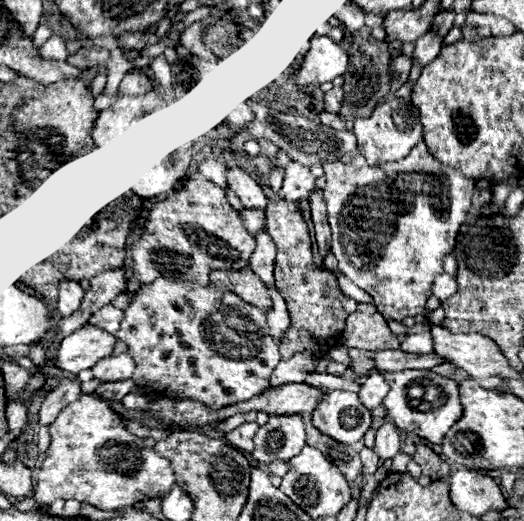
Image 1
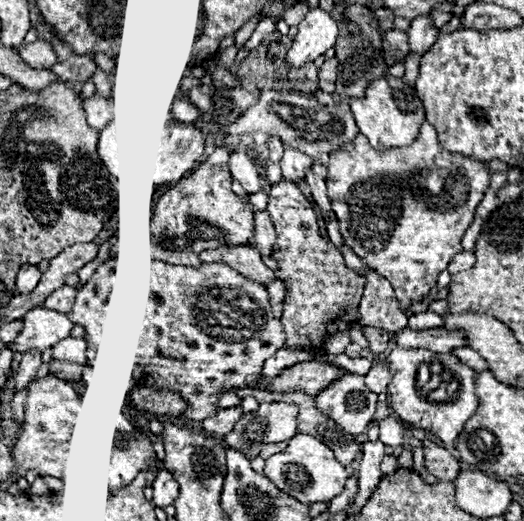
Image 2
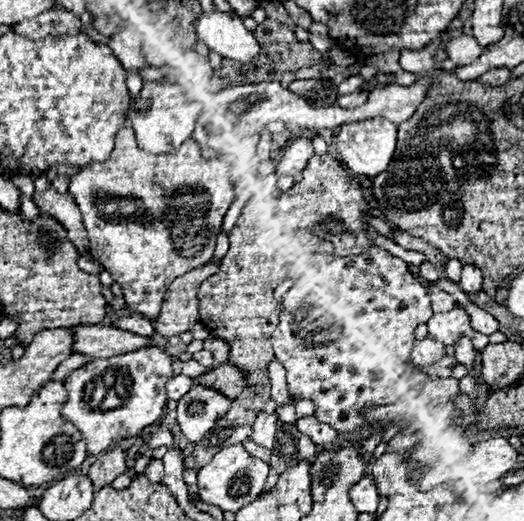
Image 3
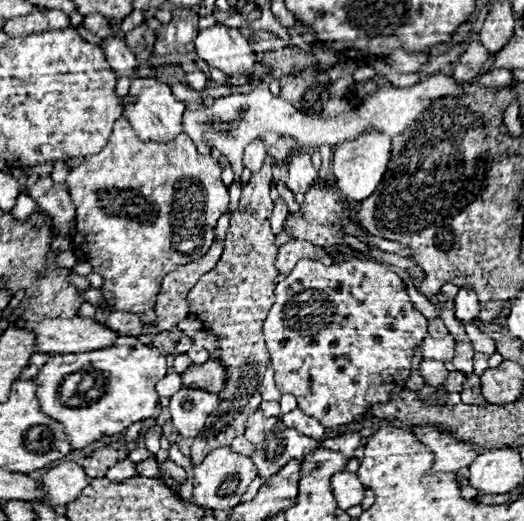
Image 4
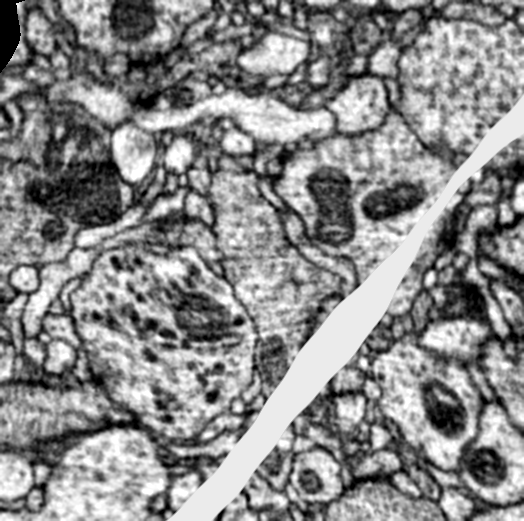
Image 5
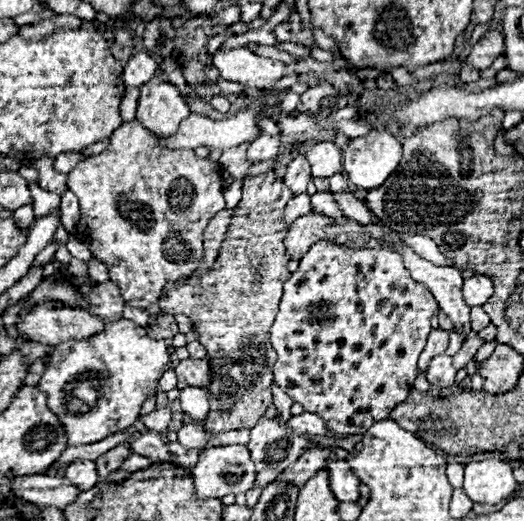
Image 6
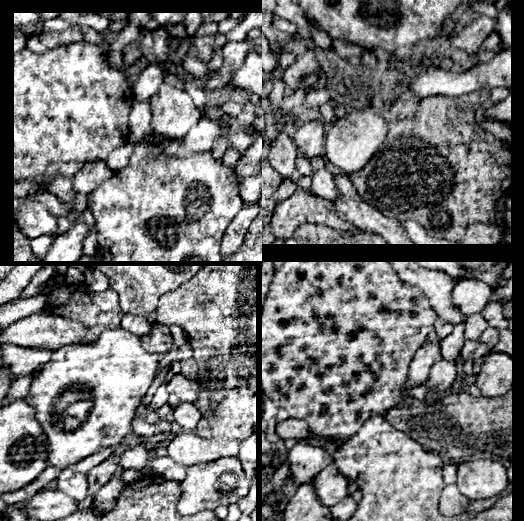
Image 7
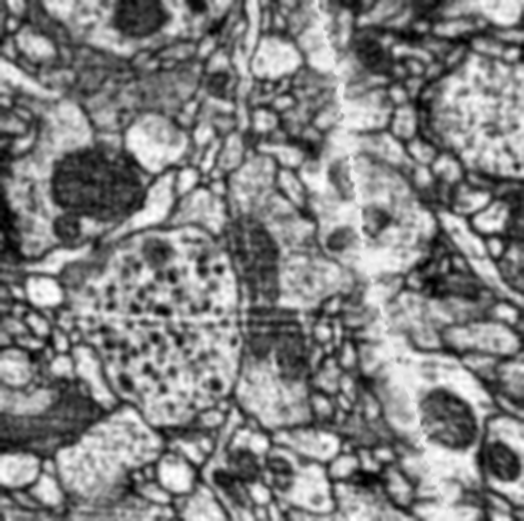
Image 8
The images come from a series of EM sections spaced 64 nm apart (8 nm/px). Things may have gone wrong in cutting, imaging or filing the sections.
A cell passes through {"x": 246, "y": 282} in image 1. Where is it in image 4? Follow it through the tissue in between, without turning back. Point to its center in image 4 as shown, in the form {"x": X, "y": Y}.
{"x": 292, "y": 252}

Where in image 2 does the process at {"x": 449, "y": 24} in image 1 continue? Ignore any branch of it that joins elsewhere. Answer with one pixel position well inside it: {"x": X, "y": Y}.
{"x": 440, "y": 14}

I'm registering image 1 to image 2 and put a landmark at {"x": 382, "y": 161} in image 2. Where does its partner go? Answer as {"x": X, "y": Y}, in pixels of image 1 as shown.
{"x": 375, "y": 175}

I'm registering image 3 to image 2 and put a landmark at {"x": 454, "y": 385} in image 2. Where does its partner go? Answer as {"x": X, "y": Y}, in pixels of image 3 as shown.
{"x": 94, "y": 390}

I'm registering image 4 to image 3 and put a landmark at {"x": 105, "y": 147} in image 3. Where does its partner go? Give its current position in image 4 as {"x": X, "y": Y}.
{"x": 98, "y": 140}

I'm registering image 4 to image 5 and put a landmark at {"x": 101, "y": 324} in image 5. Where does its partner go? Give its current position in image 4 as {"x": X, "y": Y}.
{"x": 398, "y": 339}

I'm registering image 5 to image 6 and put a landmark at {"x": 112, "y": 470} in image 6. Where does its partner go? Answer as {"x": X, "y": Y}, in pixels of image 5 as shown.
{"x": 423, "y": 495}

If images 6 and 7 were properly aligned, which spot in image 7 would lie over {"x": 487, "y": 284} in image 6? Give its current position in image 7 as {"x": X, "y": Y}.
{"x": 482, "y": 287}

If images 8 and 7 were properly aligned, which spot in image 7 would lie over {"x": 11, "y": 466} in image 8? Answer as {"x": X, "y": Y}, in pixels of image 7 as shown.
{"x": 488, "y": 478}

